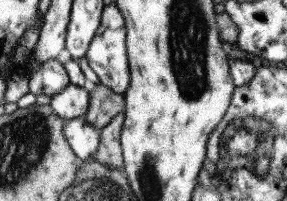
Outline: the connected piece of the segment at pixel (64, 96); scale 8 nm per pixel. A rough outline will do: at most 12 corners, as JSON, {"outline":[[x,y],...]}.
{"outline":[[69,83],[51,97],[53,112],[65,120],[84,116],[89,86]]}

